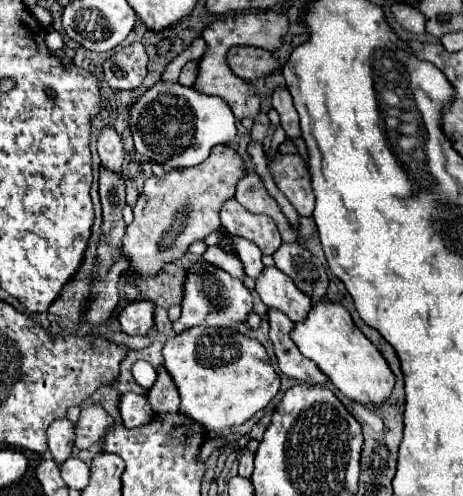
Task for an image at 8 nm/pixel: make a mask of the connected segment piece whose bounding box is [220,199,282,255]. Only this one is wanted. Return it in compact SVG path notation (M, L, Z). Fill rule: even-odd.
M228 199L224 203L220 211L220 219L222 219L222 227L230 235L238 235L256 243L264 255L272 255L282 245L278 227L270 217L248 213L234 199Z

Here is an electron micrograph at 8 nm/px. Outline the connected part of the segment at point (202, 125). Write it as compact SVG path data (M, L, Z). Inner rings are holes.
M158 81L144 91L132 105L128 105L128 117L134 149L148 161L160 163L166 169L194 167L210 155L212 147L232 143L236 137L236 119L224 99L204 95L172 81Z

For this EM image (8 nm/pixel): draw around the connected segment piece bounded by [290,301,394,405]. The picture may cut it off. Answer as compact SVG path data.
M318 301L304 321L294 323L290 335L300 353L312 359L326 373L326 377L352 401L380 405L384 399L390 397L394 387L394 375L380 351L354 325L344 305Z

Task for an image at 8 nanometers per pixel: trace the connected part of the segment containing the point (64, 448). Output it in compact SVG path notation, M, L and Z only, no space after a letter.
M68 419L54 421L48 427L48 449L56 463L66 461L74 447L74 425Z

